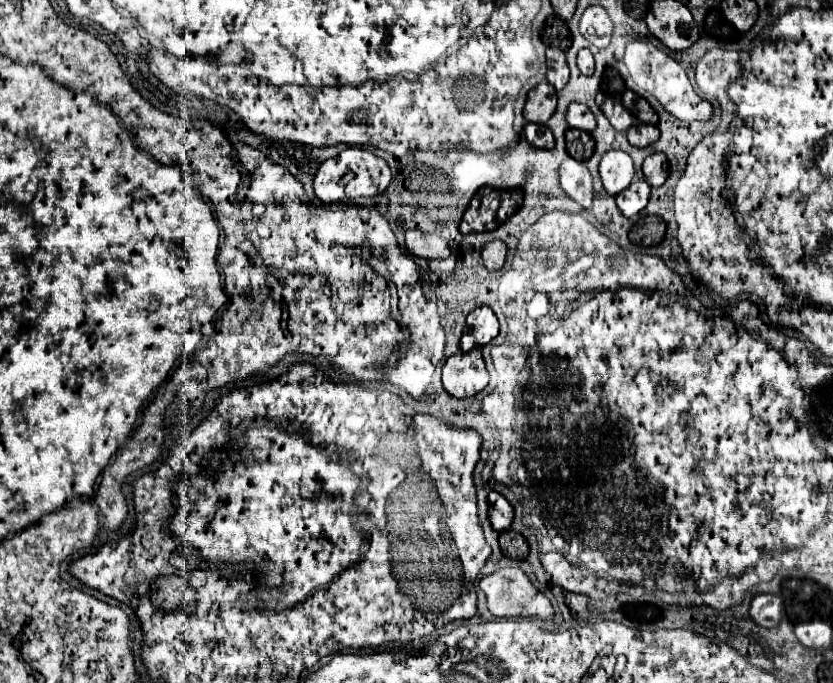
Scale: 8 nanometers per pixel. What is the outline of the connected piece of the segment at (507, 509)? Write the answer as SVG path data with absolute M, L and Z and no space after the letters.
M492 491L492 493L488 495L488 505L490 505L488 517L490 517L492 527L494 527L498 533L500 533L500 531L506 531L506 529L510 527L510 523L512 523L512 507L510 507L510 503L508 503L500 493Z

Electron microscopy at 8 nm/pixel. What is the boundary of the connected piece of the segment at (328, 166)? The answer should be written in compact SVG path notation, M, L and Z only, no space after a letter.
M350 147L342 151L338 157L326 159L314 177L314 193L322 203L334 203L340 199L354 199L354 197L376 197L382 195L392 181L392 173L388 163L382 157L376 157L374 153Z

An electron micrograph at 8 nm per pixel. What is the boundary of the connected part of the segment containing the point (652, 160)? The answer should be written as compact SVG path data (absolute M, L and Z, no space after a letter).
M652 153L646 157L644 161L644 177L646 181L652 185L652 187L660 187L666 179L668 179L668 173L670 173L670 165L668 165L668 159L664 153Z

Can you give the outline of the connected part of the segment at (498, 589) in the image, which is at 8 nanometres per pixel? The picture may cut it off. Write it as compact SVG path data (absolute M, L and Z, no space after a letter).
M498 569L486 577L480 579L480 589L486 593L488 599L488 609L494 617L538 617L544 623L552 623L554 621L554 609L550 605L550 601L534 589L534 585L530 583L530 579L526 577L526 573L522 569Z

